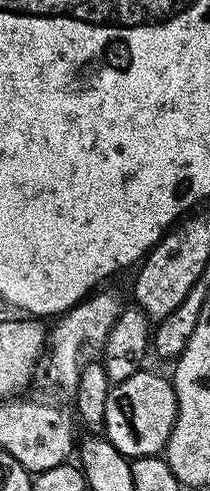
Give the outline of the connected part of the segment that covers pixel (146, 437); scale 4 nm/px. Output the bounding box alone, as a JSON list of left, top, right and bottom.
[102,371,177,459]

